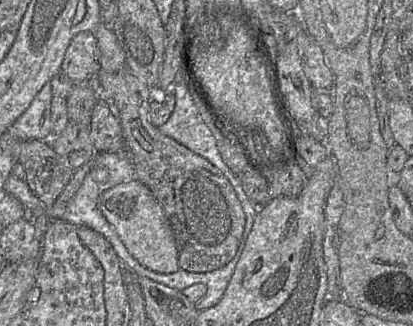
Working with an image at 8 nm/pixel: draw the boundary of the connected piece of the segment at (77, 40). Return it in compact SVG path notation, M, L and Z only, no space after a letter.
M90 31L79 32L66 50L61 71L77 84L92 80L99 68L95 36Z

